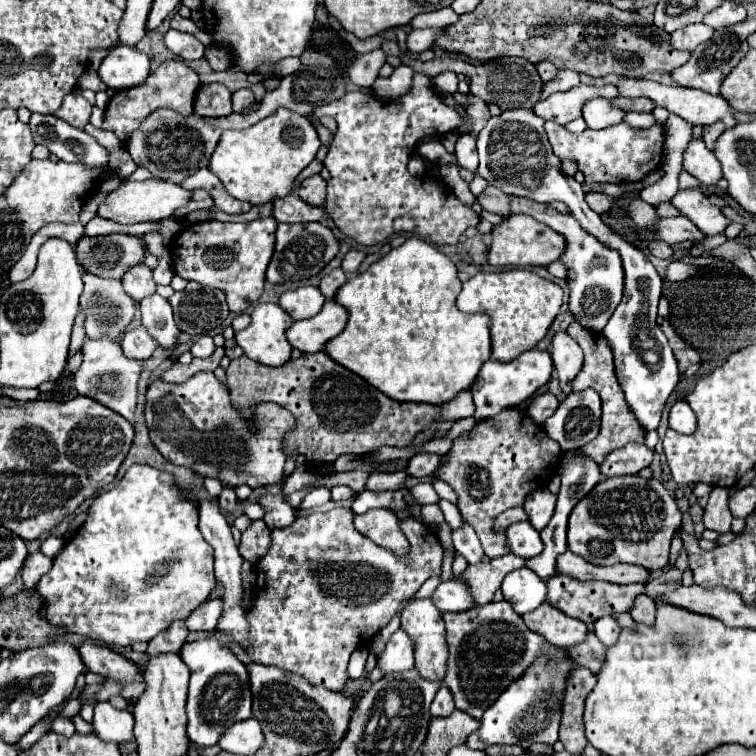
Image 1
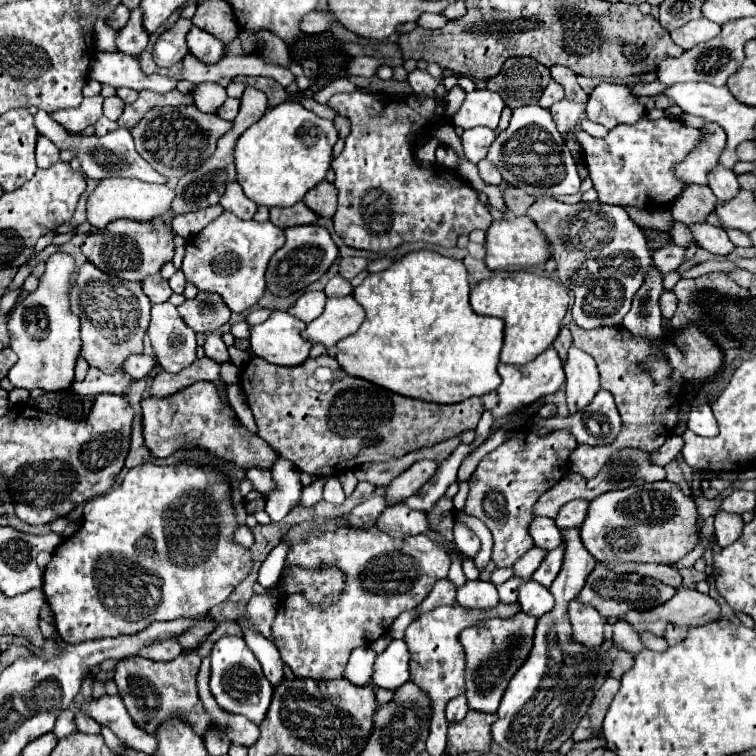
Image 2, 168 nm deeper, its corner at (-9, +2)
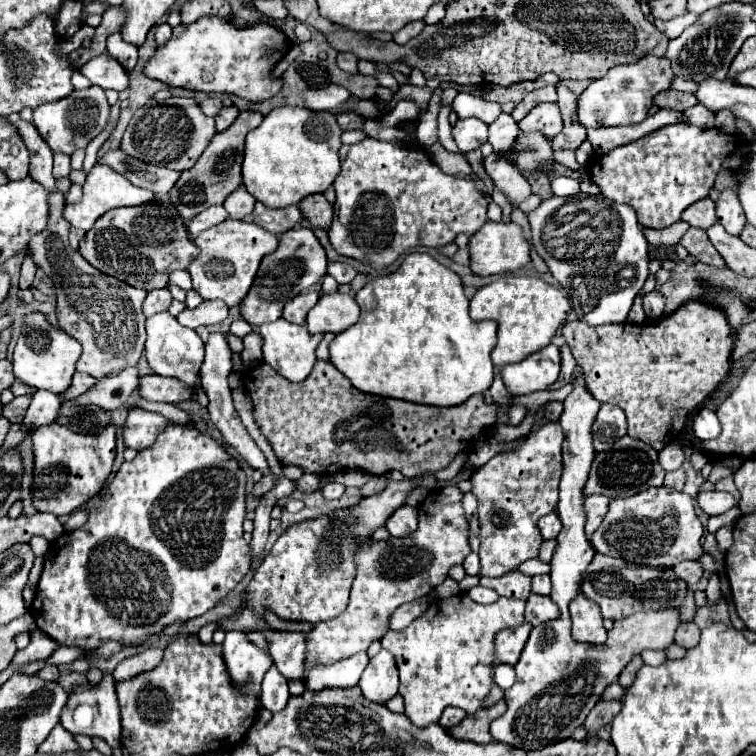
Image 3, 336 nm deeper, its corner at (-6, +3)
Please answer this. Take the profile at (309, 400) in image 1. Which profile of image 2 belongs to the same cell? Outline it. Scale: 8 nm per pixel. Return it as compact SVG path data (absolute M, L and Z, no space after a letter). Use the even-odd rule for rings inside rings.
M328 354L308 358L298 366L276 366L258 356L252 356L240 372L240 386L254 414L258 436L264 438L282 458L294 462L300 472L324 478L336 476L338 472L356 468L364 462L400 458L412 450L454 438L468 428L476 428L484 412L480 398L468 398L460 404L434 404L394 394L364 378L350 376L344 368L340 368L336 358Z

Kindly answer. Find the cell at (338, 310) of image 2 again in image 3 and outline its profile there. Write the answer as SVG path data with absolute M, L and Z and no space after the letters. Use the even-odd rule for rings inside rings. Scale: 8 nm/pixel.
M347 293L321 295L307 315L309 333L341 333L359 319L359 305Z

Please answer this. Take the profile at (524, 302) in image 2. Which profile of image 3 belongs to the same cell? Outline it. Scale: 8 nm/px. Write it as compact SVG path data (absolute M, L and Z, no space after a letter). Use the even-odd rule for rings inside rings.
M501 277L485 287L481 287L469 307L469 315L473 321L493 319L499 325L499 341L493 349L493 365L505 367L509 363L519 363L533 351L543 349L551 343L555 331L565 323L567 313L571 309L569 297L561 293L561 289L547 285L539 277Z

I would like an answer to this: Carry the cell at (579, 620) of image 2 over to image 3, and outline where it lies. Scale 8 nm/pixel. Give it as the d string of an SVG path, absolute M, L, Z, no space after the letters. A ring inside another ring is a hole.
M579 593L571 605L571 619L573 619L573 639L581 643L591 643L591 645L601 645L607 639L607 631L603 627L603 617L597 609L597 603L591 599L583 597Z

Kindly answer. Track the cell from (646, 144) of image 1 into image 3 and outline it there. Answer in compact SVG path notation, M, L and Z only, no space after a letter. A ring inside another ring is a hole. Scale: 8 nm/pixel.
M681 121L675 125L667 125L663 129L657 129L629 145L617 147L613 151L609 151L607 155L593 155L587 163L587 169L589 169L593 183L601 189L601 193L607 199L611 199L615 203L627 203L637 211L637 221L641 227L665 229L665 227L681 221L681 213L689 205L709 197L715 177L721 171L741 169L743 163L749 159L749 153L751 153L751 143L747 139L743 139L741 135L727 135L715 127L701 129L697 125Z

